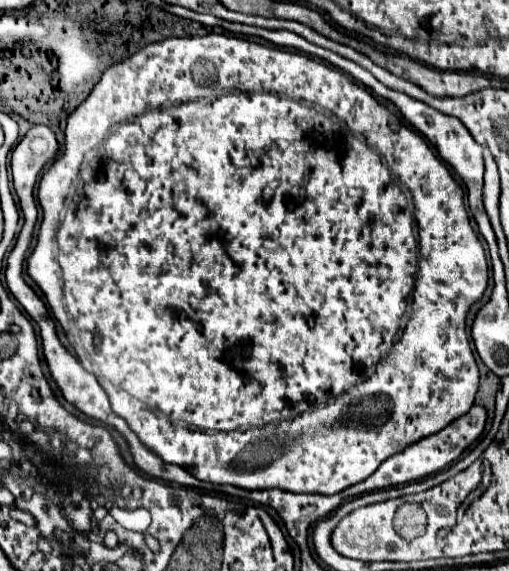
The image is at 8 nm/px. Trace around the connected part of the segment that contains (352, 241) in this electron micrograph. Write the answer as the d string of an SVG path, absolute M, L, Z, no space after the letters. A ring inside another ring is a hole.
M209 34L209 36L195 36L195 38L165 38L165 40L161 40L161 42L155 42L155 44L149 44L149 46L145 46L145 48L141 48L141 50L137 50L137 52L135 52L135 54L133 54L133 56L129 56L129 58L127 58L127 60L123 60L123 62L117 62L117 64L113 64L113 66L109 66L109 68L107 68L107 70L105 70L105 72L103 72L103 76L101 76L101 80L99 80L99 82L97 82L97 86L95 86L95 88L93 88L93 92L91 92L91 94L89 94L89 98L87 98L87 100L85 100L85 102L83 102L83 104L81 104L81 106L79 106L79 108L77 108L77 110L75 110L75 112L73 112L73 114L71 114L71 116L69 116L69 118L67 118L67 128L65 128L65 148L63 148L63 152L61 152L61 156L59 156L59 158L55 158L55 162L53 162L53 164L51 164L51 168L49 168L49 170L47 170L47 172L44 172L44 174L43 174L43 176L42 176L42 178L41 178L41 180L40 180L40 185L39 185L39 194L37 194L37 196L39 196L39 204L41 204L41 208L43 208L43 220L41 220L41 228L39 228L39 234L37 234L37 244L35 244L35 248L33 248L33 252L31 252L31 256L29 256L29 258L27 258L27 274L29 274L29 276L31 276L31 280L33 280L33 282L35 282L35 284L37 284L37 286L39 286L39 288L41 288L41 292L43 292L43 296L45 296L45 300L47 300L47 304L49 304L49 308L51 308L51 312L53 312L53 316L55 316L55 318L56 318L56 319L55 319L55 320L56 320L56 321L57 321L57 322L59 322L59 324L60 324L60 325L61 325L61 328L62 328L62 330L63 330L63 331L64 331L64 333L65 333L65 335L66 335L66 336L67 336L67 338L68 338L68 341L69 341L69 343L71 343L71 344L70 344L70 346L71 346L71 347L72 347L72 348L73 348L73 350L74 350L74 352L75 352L75 354L76 354L76 357L77 357L77 359L78 359L78 360L79 360L79 362L80 362L80 363L81 363L81 364L82 364L82 366L83 366L83 367L84 367L84 368L85 368L85 370L87 370L87 371L88 371L88 372L92 372L92 373L93 373L93 375L94 375L94 376L95 376L95 377L96 377L96 378L97 378L97 380L99 380L99 384L101 384L101 386L103 386L103 390L105 390L105 392L107 392L107 394L109 394L109 402L111 402L111 408L113 408L113 412L115 412L115 414L117 414L117 416L121 416L121 418L123 418L123 420L125 420L125 422L127 422L127 424L129 424L129 428L131 428L131 430L133 430L133 432L135 432L135 434L137 434L137 436L139 436L139 440L141 440L141 442L143 442L143 446L145 446L145 448L149 448L149 450L151 450L151 452L153 452L153 454L155 454L155 456L159 456L159 458L161 458L161 460L163 460L163 462L167 462L167 464L177 464L177 466L181 466L181 468L185 468L185 470L187 470L187 472L189 472L189 474L193 474L193 476L195 476L195 478L199 478L199 480L203 480L203 482L211 482L211 484L229 484L229 486L237 486L237 488L243 488L243 490L267 490L267 488L281 488L281 490L287 490L287 492L305 492L305 494L337 494L337 492L341 492L341 490L345 490L345 488L347 488L347 486L353 486L353 484L357 484L357 482L363 482L363 480L365 480L365 478L369 478L369 476L371 476L371 474L373 474L373 472L375 472L375 470L377 470L377 468L379 468L379 466L381 466L381 464L383 464L383 462L385 462L385 460L387 460L387 458L391 458L391 456L395 456L395 454L397 454L397 452L403 452L403 450L405 450L405 448L407 448L407 446L411 446L411 444L415 444L415 442L419 442L419 440L421 440L421 438L425 438L425 436L429 436L429 434L435 434L435 432L439 432L439 430L443 430L443 428L445 428L445 426L447 426L447 424L451 424L451 422L453 422L453 420L457 420L457 418L459 418L459 416L463 416L463 414L467 414L467 412L469 412L469 408L471 408L471 406L473 406L473 402L475 402L475 394L477 394L477 388L479 388L479 370L477 370L477 364L475 364L475 358L473 358L473 352L471 352L471 344L469 344L469 336L467 336L467 332L465 332L465 322L467 322L467 312L469 312L469 308L471 308L471 306L473 306L473 304L475 304L475 302L477 302L477 300L479 300L479 298L481 298L481 296L483 296L483 292L485 292L485 288L487 288L487 280L489 280L489 276L487 276L487 272L489 272L489 270L487 270L487 260L485 260L485 252L483 252L483 246L481 246L481 242L479 242L479 238L477 238L477 234L475 234L475 232L473 232L473 228L471 228L471 224L469 224L469 216L467 216L467 208L465 208L465 194L463 194L463 188L461 188L461 186L459 186L459 184L457 184L457 182L455 182L455 180L453 180L453 176L451 176L451 172L449 172L449 170L447 170L447 168L445 168L445 162L441 162L441 160L439 160L439 158L437 158L437 156L435 156L435 154L433 154L433 150L431 150L431 148L429 148L429 146L427 146L427 142L425 142L425 140L423 140L423 138L421 138L421 136L419 136L419 132L415 132L415 130L413 130L413 128L411 128L411 126L407 126L407 124L403 124L403 122L401 122L401 120L399 120L399 116L395 116L395 114L393 114L393 112L391 112L391 110L389 110L389 108L385 108L385 106L383 106L383 104L379 104L379 102L377 102L377 100L375 100L375 96L373 96L373 94L369 94L369 92L367 92L367 88L365 88L365 86L361 86L361 84L357 84L357 82L353 82L353 80L351 80L351 78L349 78L349 76L347 76L347 74L343 74L343 72L339 72L339 70L335 70L335 68L333 68L333 66L327 66L327 64L325 64L325 62L319 62L319 60L313 60L313 58L309 58L309 56L305 56L305 54L301 54L301 52L291 52L291 50L279 50L279 48L275 48L275 46L265 46L265 44L259 44L259 42L249 42L249 40L243 40L243 38L233 38L233 36L223 36L223 34ZM241 90L273 90L273 92L281 92L281 94L273 94L273 92L241 92ZM399 184L405 184L405 186L407 186L407 188L409 188L409 192L411 192L411 196L413 196L413 210L411 210L411 206L409 206L409 202L407 202L407 198L405 198L405 194L403 194L403 190L401 190L401 186L399 186ZM413 216L415 216L415 222L417 222L417 228L419 228L419 266L417 266L417 254L415 254L415 244L413 244ZM411 294L413 294L413 302L411 302L411 306L409 306L409 308L411 308L411 314L409 314L409 318L407 318L407 320L405 320L405 322L403 322L403 324L401 324L401 316L403 316L403 312L405 312L405 302L407 302L407 296L411 296ZM311 410L313 410L313 412L315 412L315 422L313 422L313 418L311 418L311 422L309 422L309 418L305 418L305 420L303 420L303 422L301 422L301 420L299 420L299 422L297 422L297 424L293 424L293 422L295 422L295 420L297 420L297 418L299 418L299 416L301 416L301 414L303 414L303 412L311 412Z

